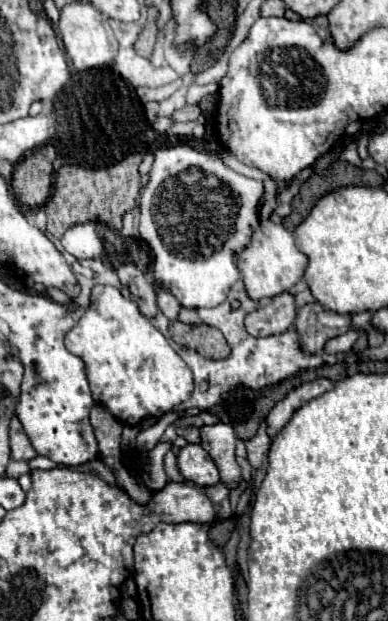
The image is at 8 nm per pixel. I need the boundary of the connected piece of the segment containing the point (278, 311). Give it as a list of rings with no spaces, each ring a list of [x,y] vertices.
[[[289,292],[275,296],[269,304],[247,314],[245,328],[251,336],[271,336],[283,334],[295,322],[295,298]]]

